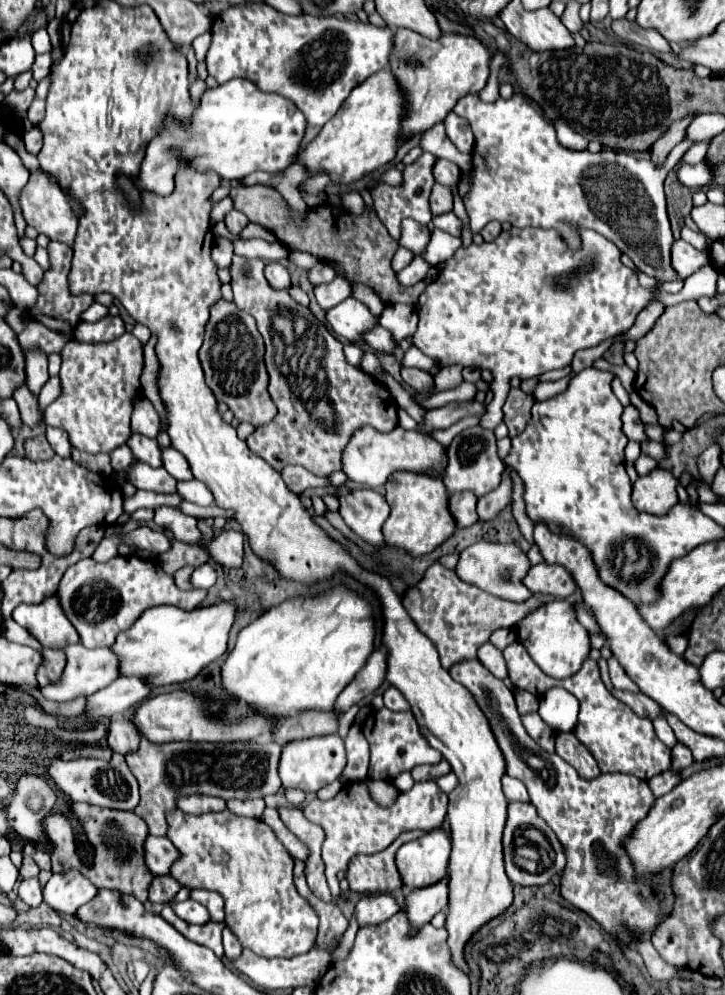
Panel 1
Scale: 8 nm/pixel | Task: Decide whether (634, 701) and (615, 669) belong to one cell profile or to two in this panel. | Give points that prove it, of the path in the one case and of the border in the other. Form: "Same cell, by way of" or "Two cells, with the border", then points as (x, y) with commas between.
Two cells, with the border (614, 688), (621, 691), (629, 691), (629, 693), (640, 694), (641, 692)

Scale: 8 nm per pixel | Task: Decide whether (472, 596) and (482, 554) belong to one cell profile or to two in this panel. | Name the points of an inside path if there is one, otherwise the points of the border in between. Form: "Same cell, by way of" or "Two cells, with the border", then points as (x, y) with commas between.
Two cells, with the border (454, 570), (461, 581), (472, 583), (479, 587), (479, 589), (495, 595), (495, 597), (514, 601), (515, 603), (524, 603), (528, 600)

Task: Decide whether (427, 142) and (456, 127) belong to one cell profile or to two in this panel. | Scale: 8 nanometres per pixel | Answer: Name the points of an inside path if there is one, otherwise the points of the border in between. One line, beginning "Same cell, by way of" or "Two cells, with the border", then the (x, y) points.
Two cells, with the border (443, 122), (447, 135), (449, 136), (449, 139), (453, 142), (453, 145), (461, 153), (472, 153)

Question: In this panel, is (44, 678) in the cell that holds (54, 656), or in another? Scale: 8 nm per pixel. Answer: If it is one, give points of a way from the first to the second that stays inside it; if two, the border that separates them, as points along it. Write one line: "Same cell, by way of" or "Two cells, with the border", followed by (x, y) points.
Same cell, by way of (48, 669)

